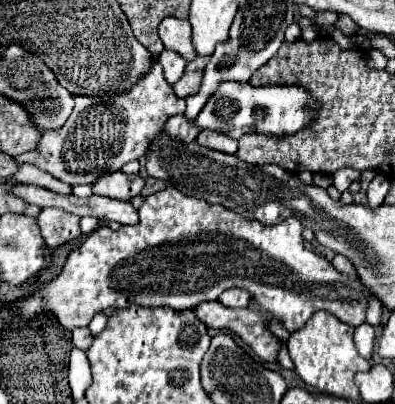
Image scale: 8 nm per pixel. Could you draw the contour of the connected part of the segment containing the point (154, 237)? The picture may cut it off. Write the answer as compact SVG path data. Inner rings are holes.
M166 187L164 191L146 197L138 213L138 225L122 225L118 231L112 231L108 225L98 227L68 255L62 273L52 283L18 303L20 315L34 317L48 311L60 325L74 329L86 327L94 313L106 311L108 307L124 309L130 305L154 305L184 311L196 307L200 301L218 299L226 289L240 287L250 293L250 299L258 309L268 311L270 321L282 323L290 333L302 329L316 311L328 311L352 327L366 321L366 295L370 295L370 291L364 289L356 277L338 273L328 259L318 259L316 253L306 251L302 239L304 227L296 217L288 217L278 225L264 225L256 219L244 219L222 205L210 205L204 199L188 197L176 187Z

